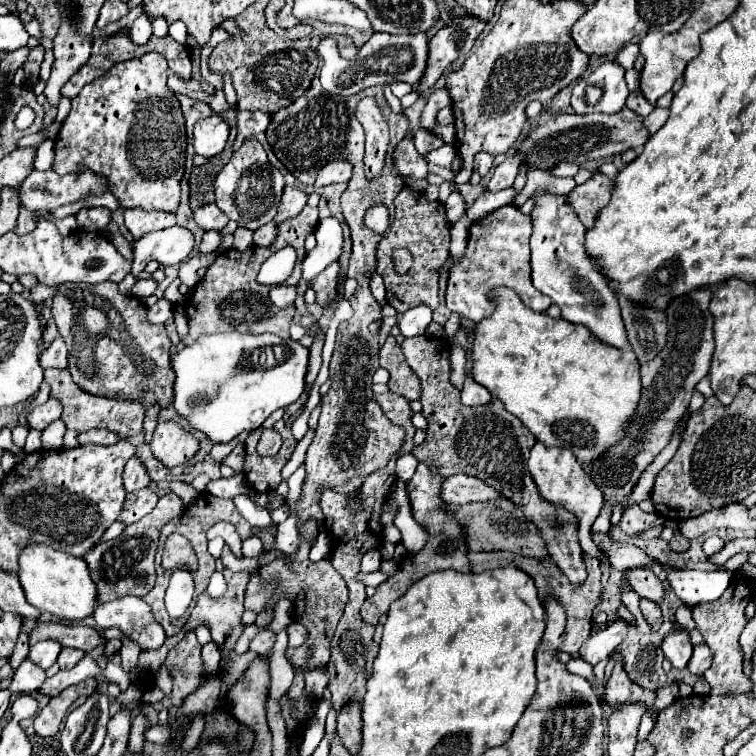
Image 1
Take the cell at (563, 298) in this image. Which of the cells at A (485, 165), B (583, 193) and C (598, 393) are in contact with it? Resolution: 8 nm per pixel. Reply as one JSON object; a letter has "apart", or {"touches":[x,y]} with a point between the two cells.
{"A":"apart","B":{"touches":[575,213]},"C":{"touches":[594,335]}}

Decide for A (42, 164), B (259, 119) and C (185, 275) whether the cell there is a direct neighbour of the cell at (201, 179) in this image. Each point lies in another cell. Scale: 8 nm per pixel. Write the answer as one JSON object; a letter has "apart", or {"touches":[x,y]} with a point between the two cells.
{"A":"apart","B":{"touches":[235,138]},"C":"apart"}

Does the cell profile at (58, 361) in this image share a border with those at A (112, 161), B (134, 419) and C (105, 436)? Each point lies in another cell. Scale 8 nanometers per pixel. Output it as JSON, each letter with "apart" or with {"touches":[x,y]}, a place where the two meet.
{"A":"apart","B":{"touches":[55,368]},"C":"apart"}

